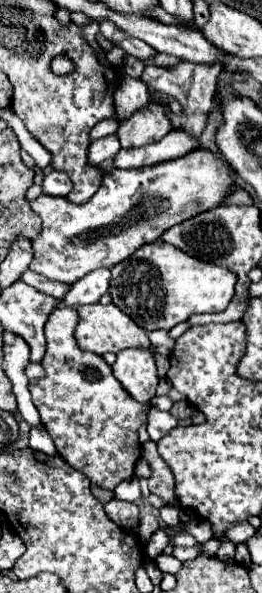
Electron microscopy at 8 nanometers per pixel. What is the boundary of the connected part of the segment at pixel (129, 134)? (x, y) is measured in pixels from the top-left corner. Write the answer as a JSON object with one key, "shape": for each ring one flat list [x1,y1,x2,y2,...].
{"shape":[[150,103,146,109,138,111,126,123,120,123,120,143,124,147,142,147,146,143,154,143,172,131,170,121,166,119,168,107,160,103]]}

